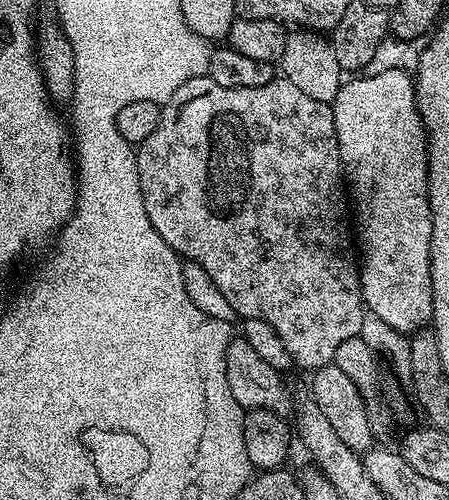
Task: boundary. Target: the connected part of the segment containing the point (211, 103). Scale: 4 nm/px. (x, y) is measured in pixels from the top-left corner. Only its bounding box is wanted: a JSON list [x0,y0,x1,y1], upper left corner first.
[136,75,367,369]

